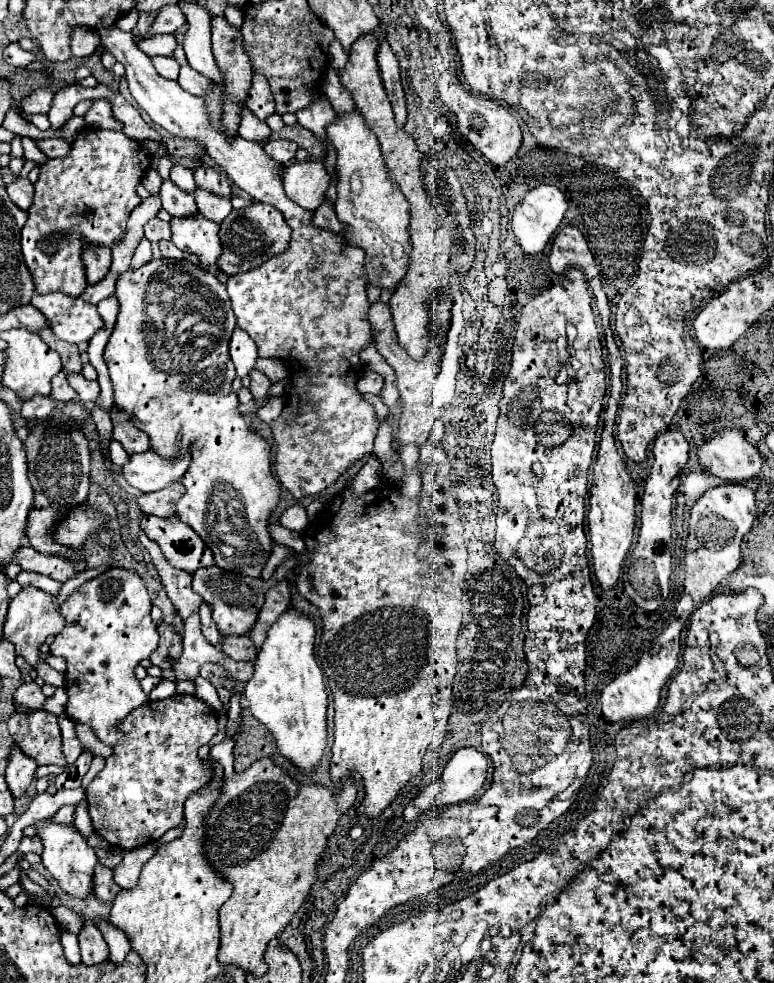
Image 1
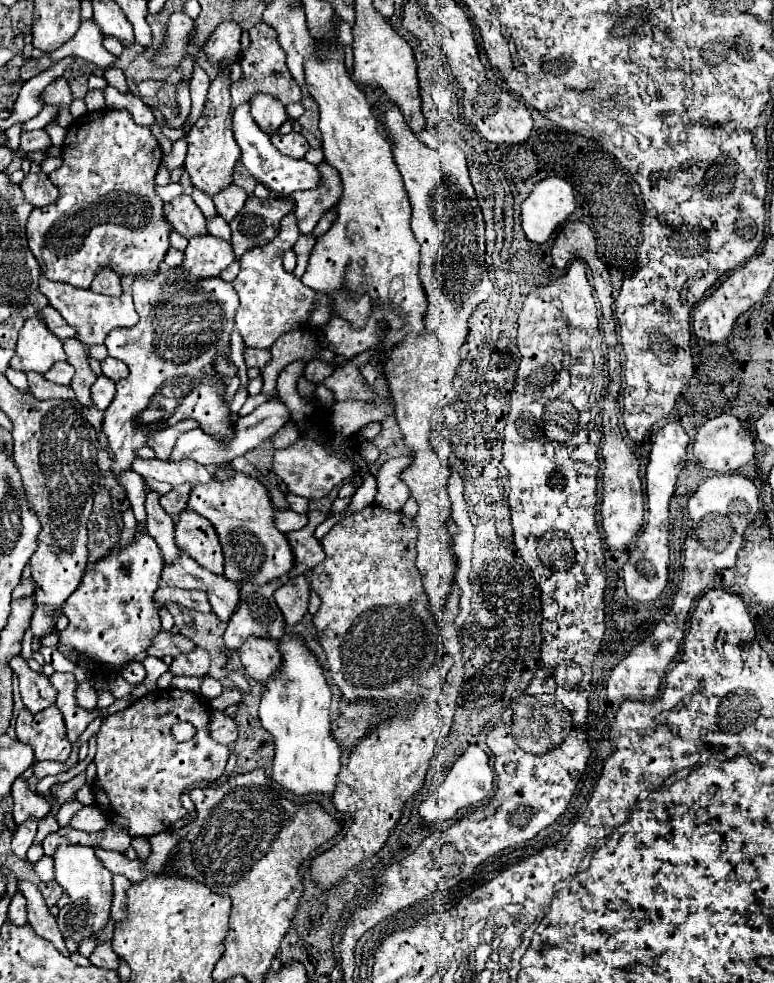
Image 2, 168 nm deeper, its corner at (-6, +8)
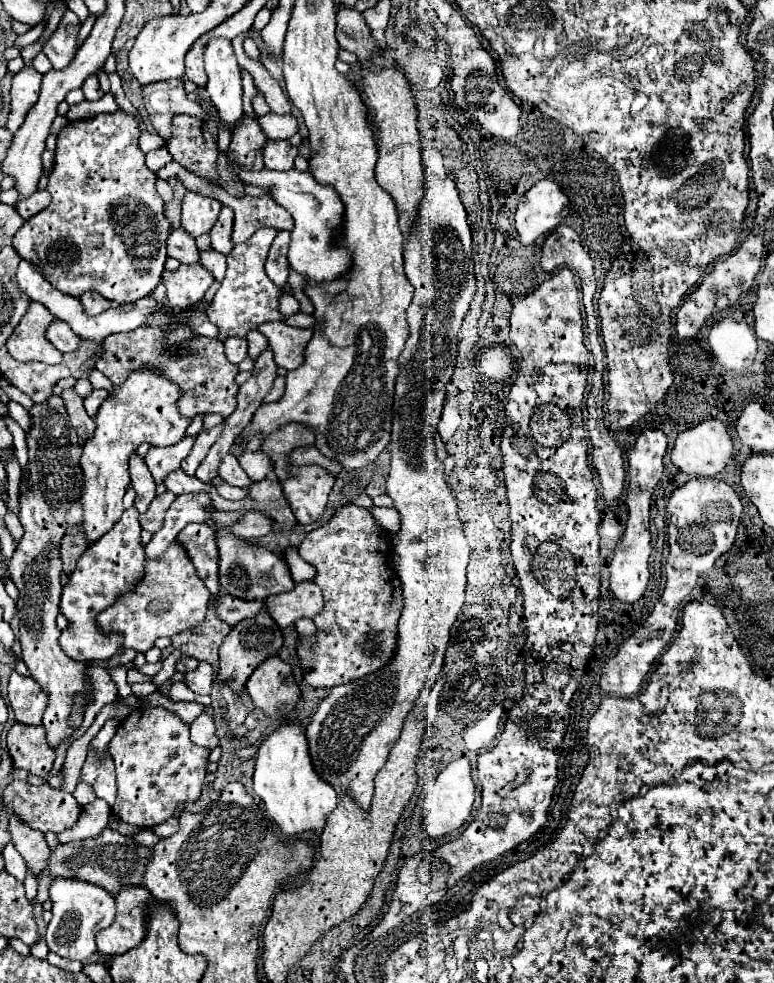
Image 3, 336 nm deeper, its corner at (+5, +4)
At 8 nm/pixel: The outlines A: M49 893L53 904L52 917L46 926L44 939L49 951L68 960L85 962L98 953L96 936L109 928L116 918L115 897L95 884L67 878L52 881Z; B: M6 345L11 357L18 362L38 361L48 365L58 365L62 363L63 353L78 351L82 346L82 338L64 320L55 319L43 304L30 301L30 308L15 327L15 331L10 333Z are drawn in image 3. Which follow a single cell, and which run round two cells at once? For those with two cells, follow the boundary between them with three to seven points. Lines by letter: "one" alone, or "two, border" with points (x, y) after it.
A: one
B: two, border (56, 319), (46, 329), (45, 336), (62, 353)

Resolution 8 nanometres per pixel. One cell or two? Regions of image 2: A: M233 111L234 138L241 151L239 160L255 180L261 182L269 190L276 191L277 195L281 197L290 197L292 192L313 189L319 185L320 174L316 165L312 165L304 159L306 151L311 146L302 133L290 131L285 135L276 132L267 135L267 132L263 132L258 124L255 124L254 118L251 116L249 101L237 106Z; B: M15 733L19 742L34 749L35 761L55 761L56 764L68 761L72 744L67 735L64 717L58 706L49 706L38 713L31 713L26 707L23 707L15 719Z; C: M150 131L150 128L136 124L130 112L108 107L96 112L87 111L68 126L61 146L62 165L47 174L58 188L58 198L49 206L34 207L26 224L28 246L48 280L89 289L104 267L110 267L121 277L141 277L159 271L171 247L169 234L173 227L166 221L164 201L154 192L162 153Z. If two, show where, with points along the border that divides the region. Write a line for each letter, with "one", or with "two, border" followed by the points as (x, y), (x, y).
A: two, border (271, 135), (271, 143), (280, 152), (289, 157), (303, 158)
B: one
C: one

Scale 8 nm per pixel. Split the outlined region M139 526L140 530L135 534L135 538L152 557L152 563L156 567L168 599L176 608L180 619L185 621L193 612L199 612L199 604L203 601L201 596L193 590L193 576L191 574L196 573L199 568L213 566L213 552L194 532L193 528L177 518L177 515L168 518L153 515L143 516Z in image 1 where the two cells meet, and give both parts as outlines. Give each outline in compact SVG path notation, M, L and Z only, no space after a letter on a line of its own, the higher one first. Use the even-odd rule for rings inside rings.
M177 515L168 518L143 516L139 526L150 540L160 546L164 557L175 568L193 574L199 568L214 565L212 550Z
M142 529L135 534L135 538L152 557L151 560L156 567L160 582L163 584L168 599L176 608L180 619L185 621L193 612L199 612L199 604L202 603L203 599L193 590L193 576L189 572L175 568L164 557L160 546L154 540L150 540Z

